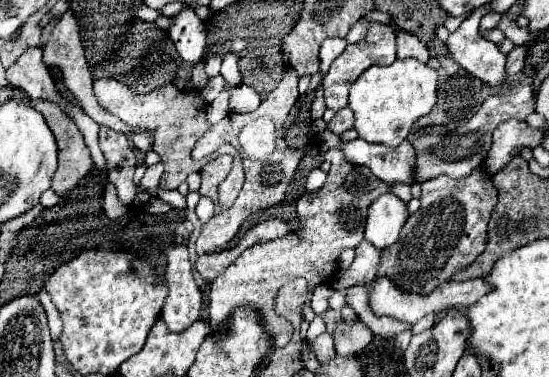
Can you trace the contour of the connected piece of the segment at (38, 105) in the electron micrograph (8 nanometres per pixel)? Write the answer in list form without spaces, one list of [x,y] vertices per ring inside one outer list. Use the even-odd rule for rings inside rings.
[[[28,100],[28,104],[42,112],[58,142],[58,170],[52,178],[52,190],[56,194],[64,194],[92,172],[94,164],[90,152],[76,124],[56,104],[52,106],[52,102],[46,100]]]

